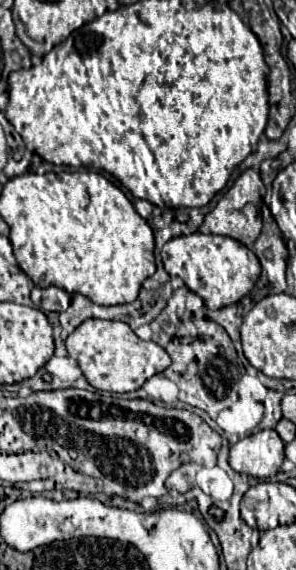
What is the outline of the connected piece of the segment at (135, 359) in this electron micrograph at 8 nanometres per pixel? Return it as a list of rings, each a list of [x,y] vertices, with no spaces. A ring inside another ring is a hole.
[[[88,319],[66,339],[66,349],[74,357],[86,381],[100,391],[126,393],[140,389],[152,375],[162,373],[170,359],[168,353],[154,341],[142,341],[124,321]]]

